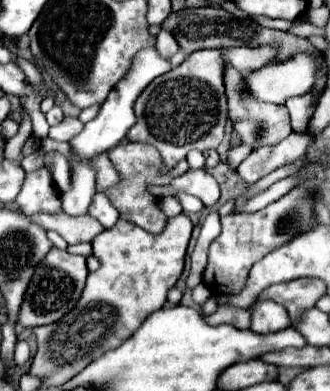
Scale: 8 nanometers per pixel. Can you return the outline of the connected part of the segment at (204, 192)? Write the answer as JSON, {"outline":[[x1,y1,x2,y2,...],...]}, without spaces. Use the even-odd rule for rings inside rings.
{"outline":[[205,168,187,170,183,176,175,178,169,186,149,187,149,191,157,197,166,197,179,190,197,196,209,208,215,206,219,200,219,184,215,182,215,178,209,172,205,172]]}

